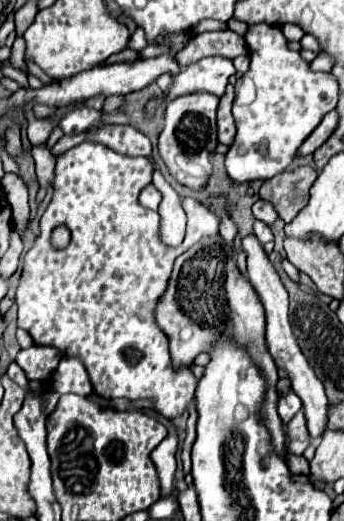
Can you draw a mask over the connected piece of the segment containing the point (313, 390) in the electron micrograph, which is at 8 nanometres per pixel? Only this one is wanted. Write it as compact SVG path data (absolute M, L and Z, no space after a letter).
M246 235L242 238L242 247L248 255L248 279L254 287L254 291L258 293L262 305L264 305L264 311L266 311L266 345L268 345L268 351L276 363L276 367L288 371L288 377L292 381L292 389L294 393L302 399L304 403L304 415L306 415L306 421L308 421L308 431L312 437L318 437L322 435L324 427L326 427L326 411L328 411L328 399L326 399L326 393L324 393L324 385L322 381L314 375L314 369L310 367L308 359L302 355L298 343L296 343L296 337L292 333L292 327L290 327L290 317L288 317L288 291L284 289L278 273L274 271L266 251L262 249L262 243L258 241L258 237L254 235Z

